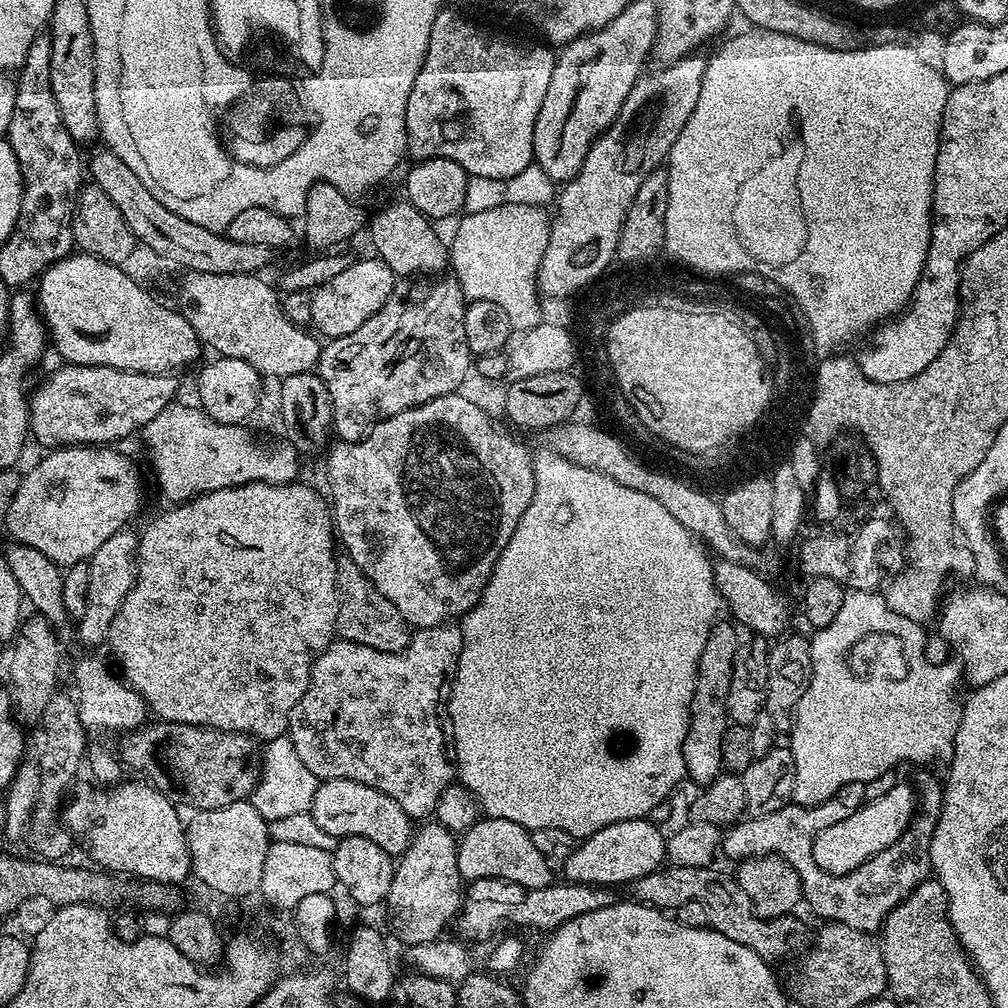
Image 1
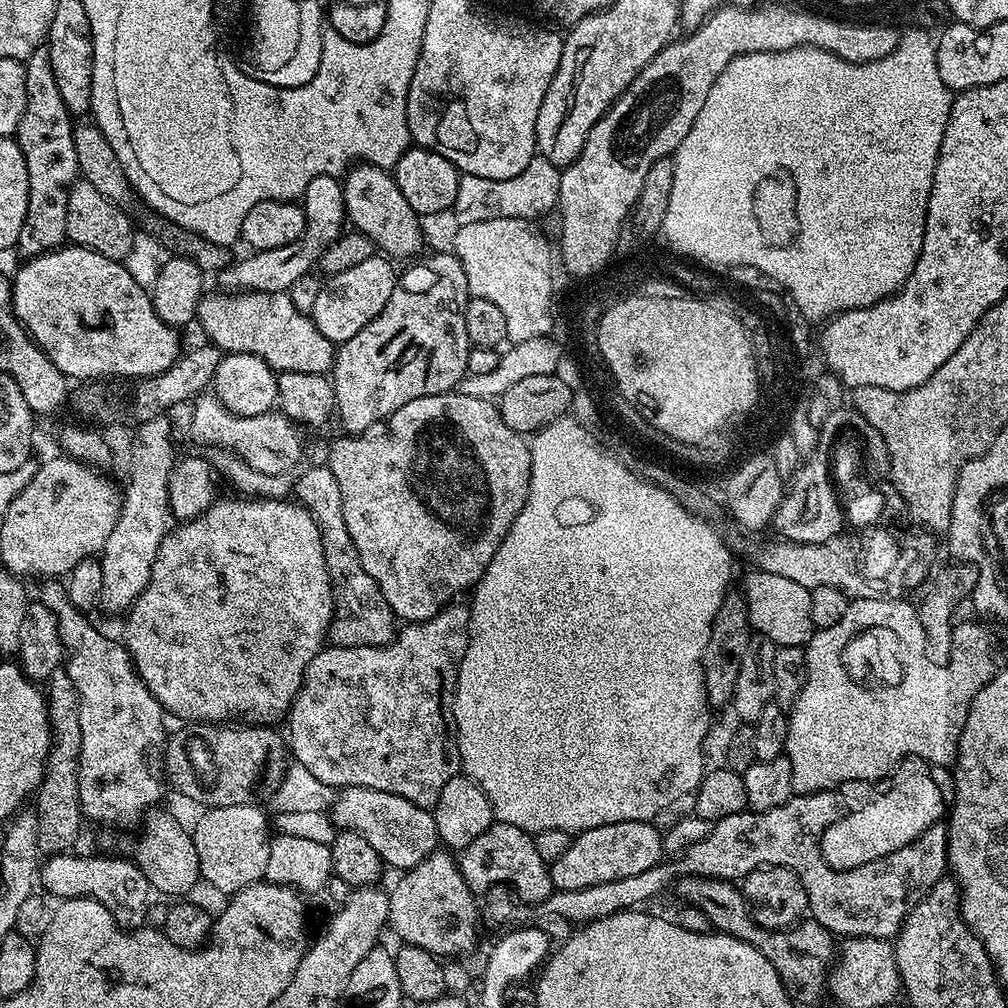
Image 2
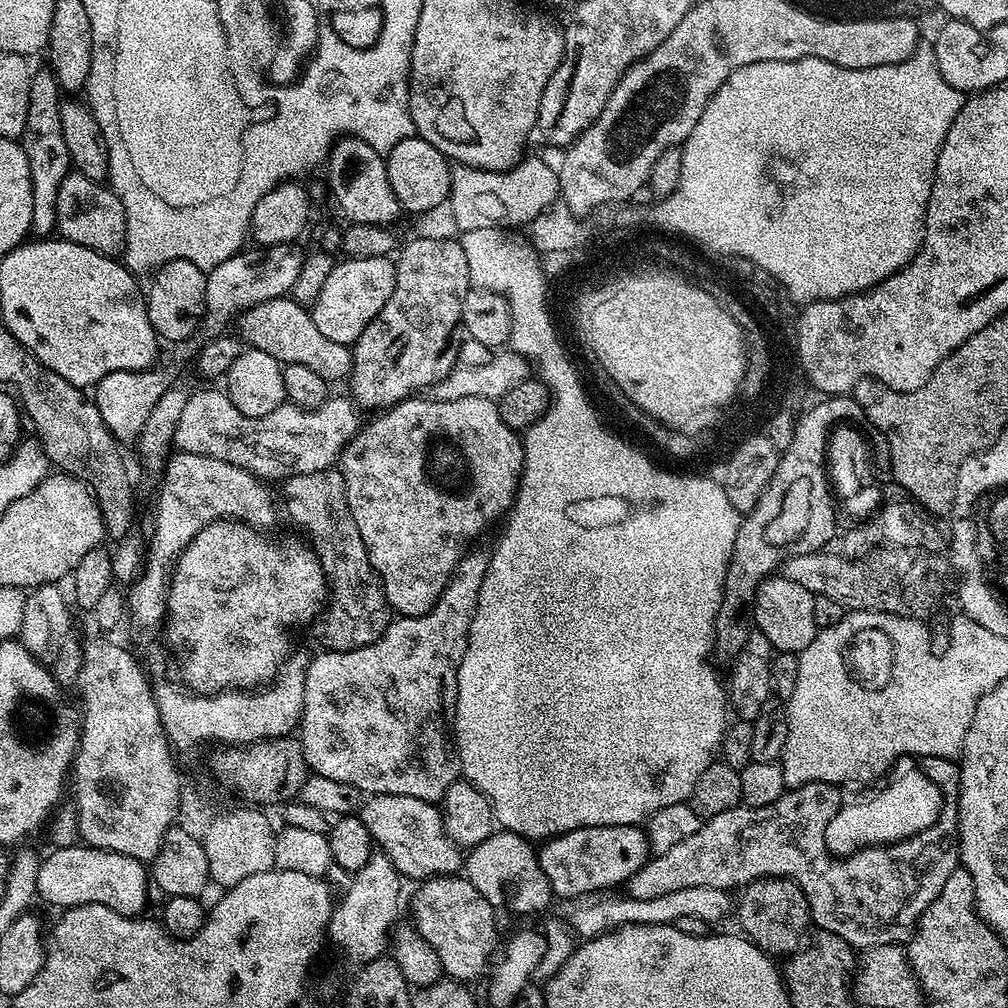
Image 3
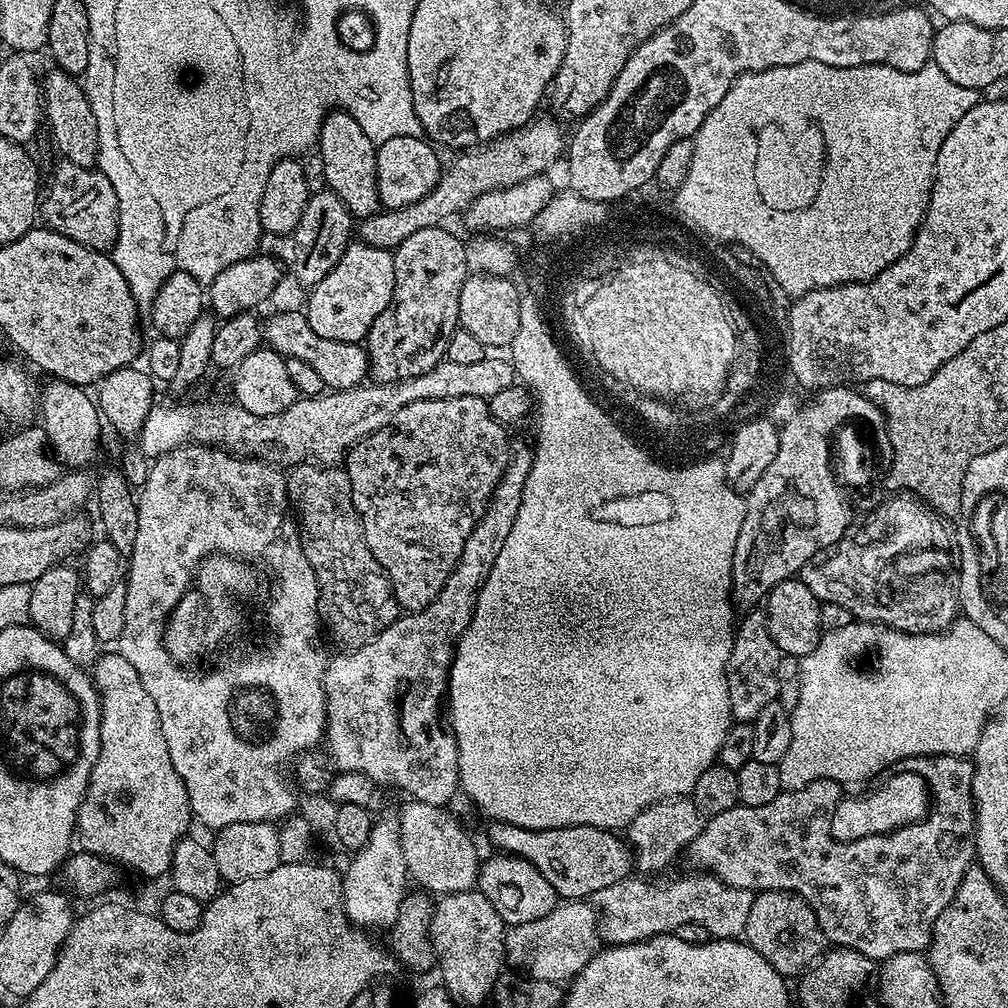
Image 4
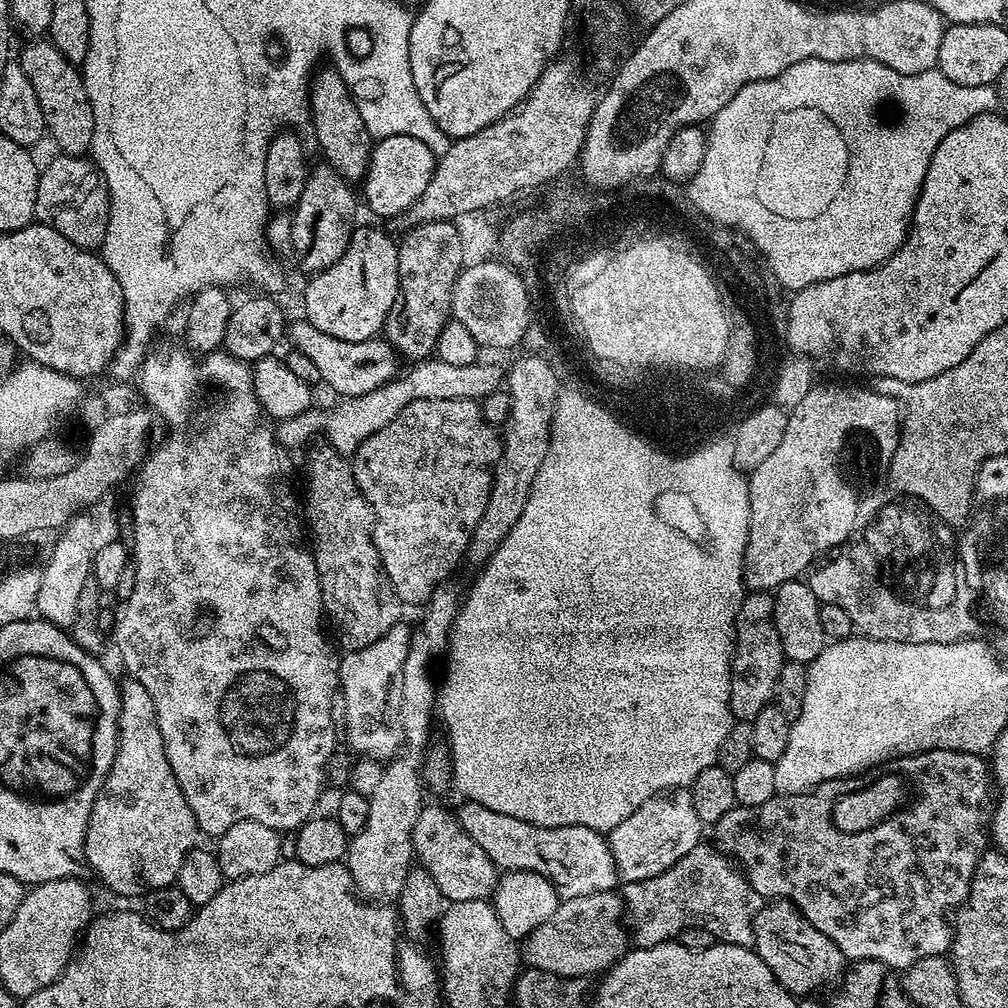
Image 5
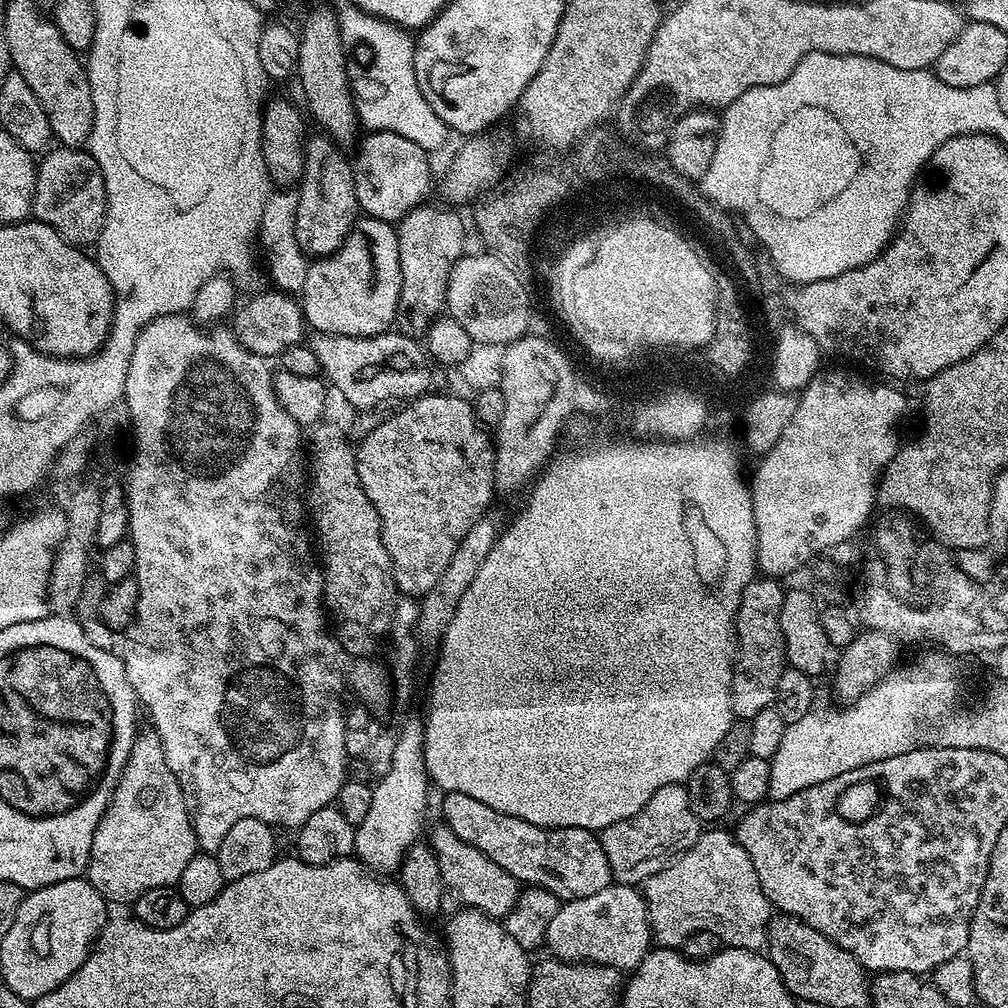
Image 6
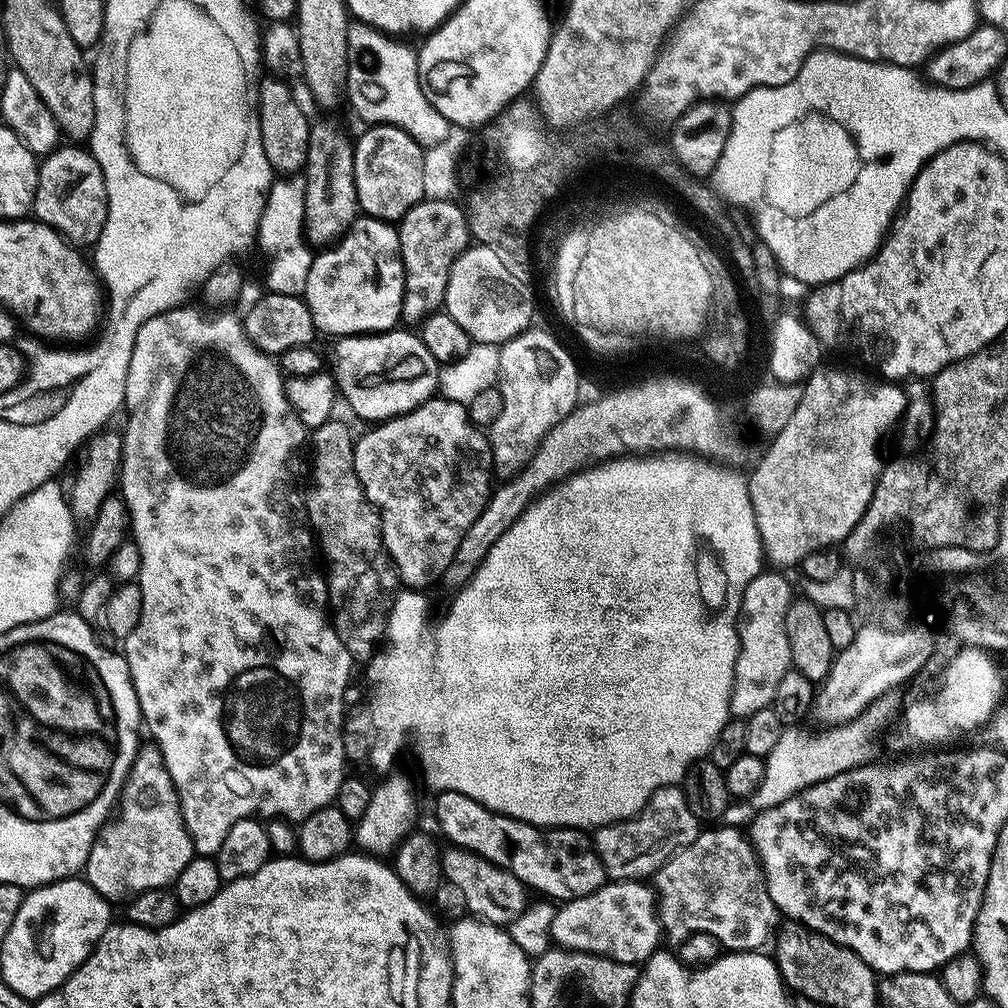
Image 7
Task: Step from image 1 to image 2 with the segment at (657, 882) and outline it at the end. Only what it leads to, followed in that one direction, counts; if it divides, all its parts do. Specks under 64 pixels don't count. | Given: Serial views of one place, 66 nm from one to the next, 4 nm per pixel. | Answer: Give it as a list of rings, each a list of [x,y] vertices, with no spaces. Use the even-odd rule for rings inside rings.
[[[682,876],[677,879],[674,892],[681,896],[684,904],[695,904],[701,908],[717,933],[744,940],[757,948],[766,962],[770,962],[770,966],[778,970],[782,986],[797,1005],[816,1004],[826,996],[828,974],[834,963],[838,944],[833,933],[827,932],[818,921],[804,918],[790,928],[758,926],[743,891],[730,880],[715,880],[709,876]]]

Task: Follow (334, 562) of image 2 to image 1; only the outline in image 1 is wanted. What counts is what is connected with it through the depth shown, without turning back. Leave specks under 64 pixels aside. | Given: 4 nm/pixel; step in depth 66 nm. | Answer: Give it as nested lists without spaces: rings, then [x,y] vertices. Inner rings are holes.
[[[347,554],[341,555],[336,561],[336,589],[340,595],[336,619],[336,636],[339,639],[358,642],[383,652],[401,652],[412,640],[410,625],[402,618],[402,614],[398,614],[398,606],[394,606],[390,598],[379,592],[374,582],[370,582],[370,578],[358,570]]]

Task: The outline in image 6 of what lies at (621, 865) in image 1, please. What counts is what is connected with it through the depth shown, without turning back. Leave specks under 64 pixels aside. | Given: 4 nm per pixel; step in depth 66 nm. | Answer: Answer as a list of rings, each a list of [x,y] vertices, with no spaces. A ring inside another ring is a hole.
[[[449,792],[443,799],[440,812],[446,827],[454,830],[462,842],[474,846],[474,850],[482,850],[490,862],[498,862],[521,885],[544,888],[565,902],[587,898],[613,883],[610,862],[606,862],[606,852],[595,832],[586,828],[534,826],[534,822],[502,814],[461,792]]]

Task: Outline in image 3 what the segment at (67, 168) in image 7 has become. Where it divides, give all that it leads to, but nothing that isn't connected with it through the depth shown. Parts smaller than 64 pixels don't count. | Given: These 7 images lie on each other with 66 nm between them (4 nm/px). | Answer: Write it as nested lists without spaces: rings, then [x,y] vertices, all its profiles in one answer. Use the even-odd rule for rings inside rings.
[[[69,170],[58,186],[56,226],[63,239],[86,246],[103,256],[119,257],[124,251],[126,214],[122,202],[107,183],[86,178],[86,174]]]

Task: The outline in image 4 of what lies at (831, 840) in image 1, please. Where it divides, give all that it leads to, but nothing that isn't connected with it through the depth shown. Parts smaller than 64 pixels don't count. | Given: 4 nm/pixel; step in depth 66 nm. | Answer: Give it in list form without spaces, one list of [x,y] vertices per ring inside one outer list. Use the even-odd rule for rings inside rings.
[[[895,772],[887,777],[889,780],[885,784],[877,783],[873,792],[868,792],[865,796],[852,796],[849,800],[848,797],[841,799],[832,815],[832,836],[835,840],[857,840],[886,834],[907,824],[917,824],[928,815],[929,781],[924,781],[916,772]]]

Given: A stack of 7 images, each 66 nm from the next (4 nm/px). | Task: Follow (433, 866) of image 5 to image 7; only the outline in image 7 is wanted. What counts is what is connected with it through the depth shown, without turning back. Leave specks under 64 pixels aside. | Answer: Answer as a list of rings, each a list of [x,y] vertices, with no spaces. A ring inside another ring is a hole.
[[[448,846],[443,849],[444,880],[460,888],[460,896],[473,917],[486,920],[489,924],[507,926],[516,917],[527,911],[530,905],[530,892],[516,875],[506,868],[499,868],[486,858],[463,848]]]

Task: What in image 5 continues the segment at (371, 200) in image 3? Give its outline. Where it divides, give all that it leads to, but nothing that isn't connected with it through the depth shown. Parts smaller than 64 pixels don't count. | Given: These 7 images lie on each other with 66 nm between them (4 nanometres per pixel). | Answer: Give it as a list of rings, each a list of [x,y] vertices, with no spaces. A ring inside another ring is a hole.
[[[327,66],[322,72],[317,71],[310,84],[310,125],[316,135],[316,144],[320,147],[323,159],[331,165],[343,180],[349,182],[363,181],[374,138],[366,130],[366,122],[362,122],[362,114],[358,114],[356,100],[352,92],[337,72],[335,67]]]

